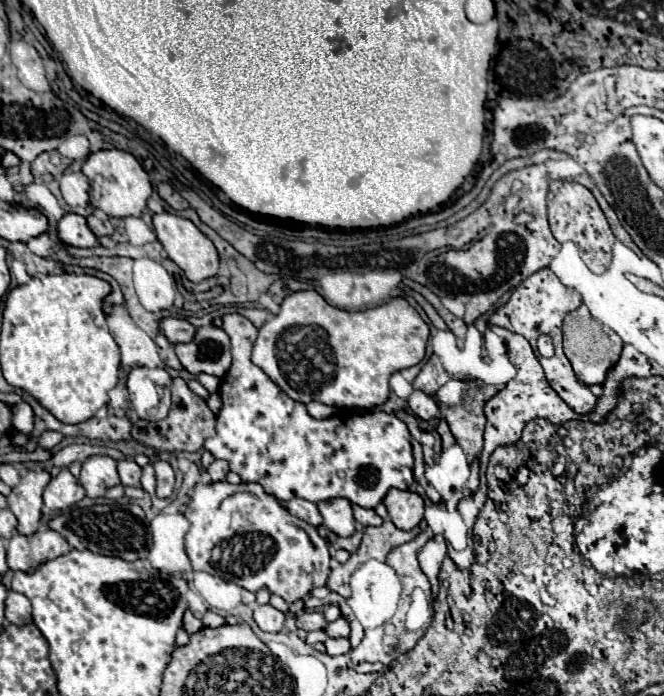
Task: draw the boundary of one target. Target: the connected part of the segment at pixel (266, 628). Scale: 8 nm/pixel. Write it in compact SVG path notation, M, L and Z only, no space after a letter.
M255 604L253 618L263 632L279 632L283 628L283 622L285 622L285 614L275 610L271 604L265 604L265 606Z

